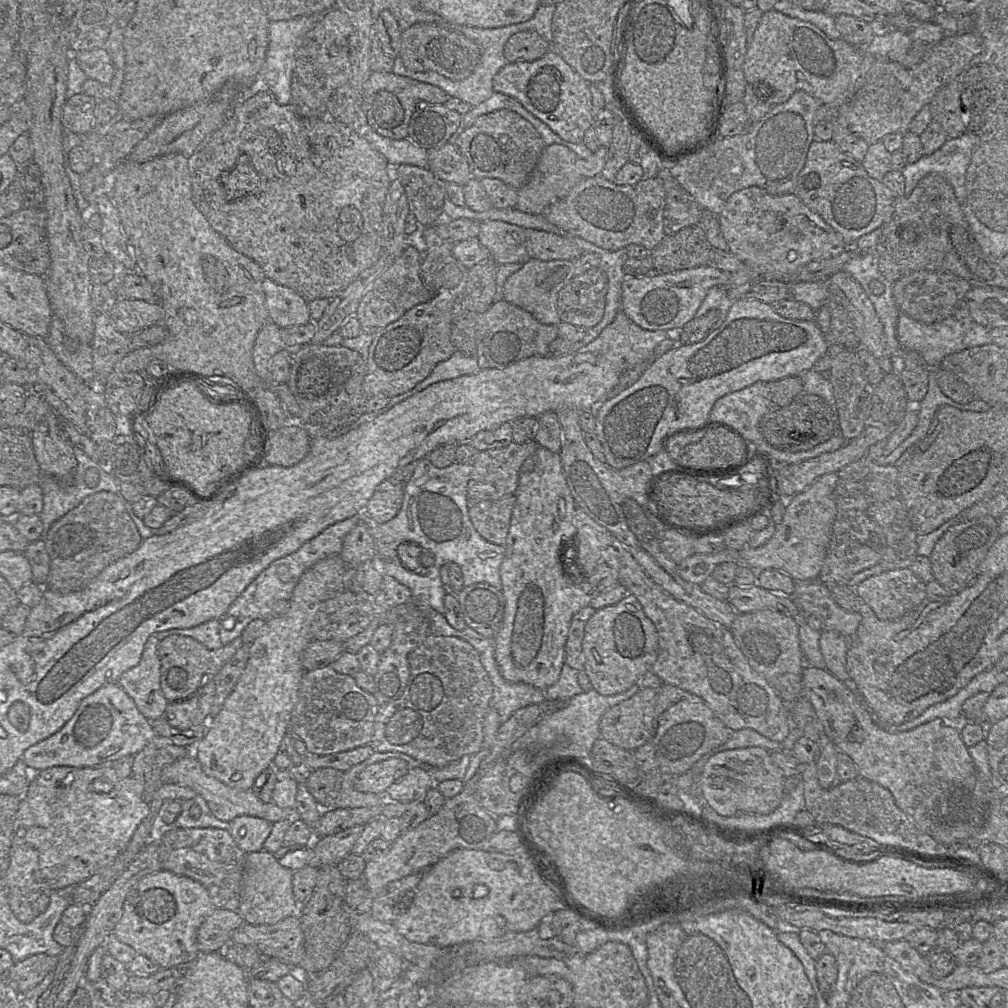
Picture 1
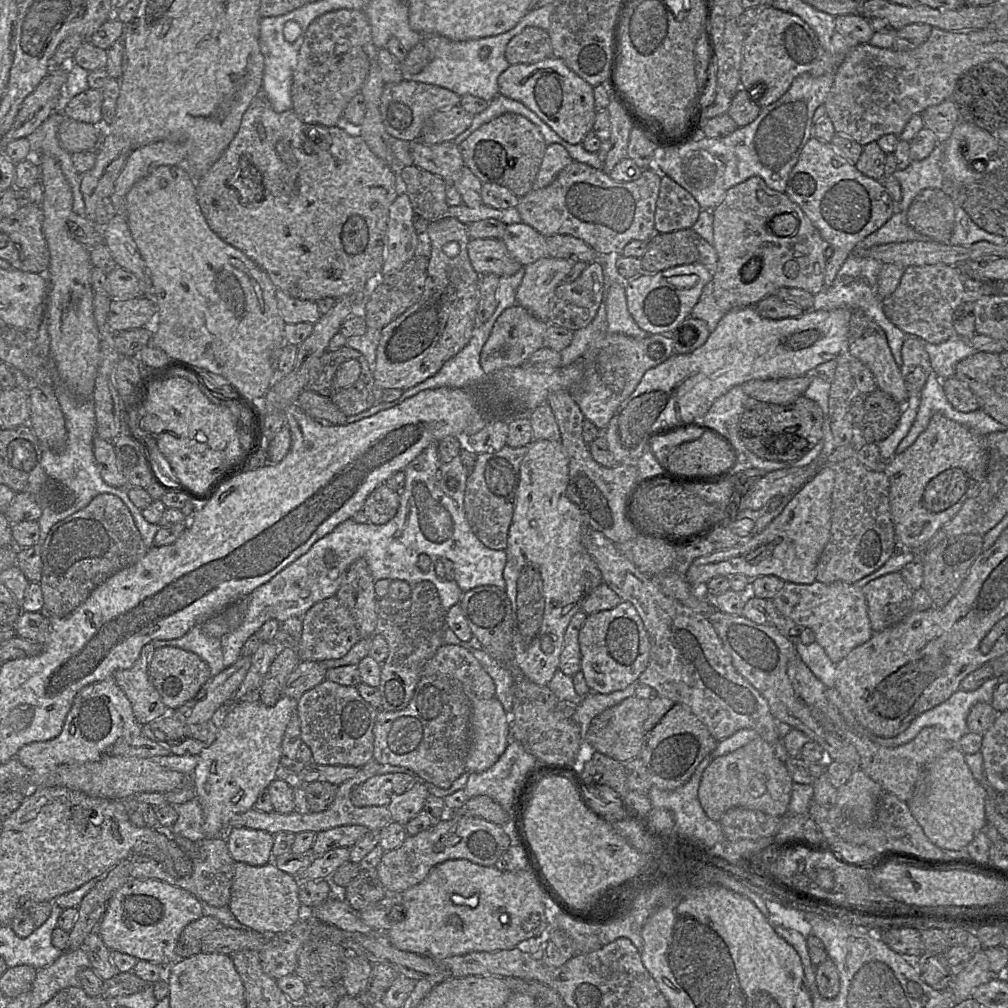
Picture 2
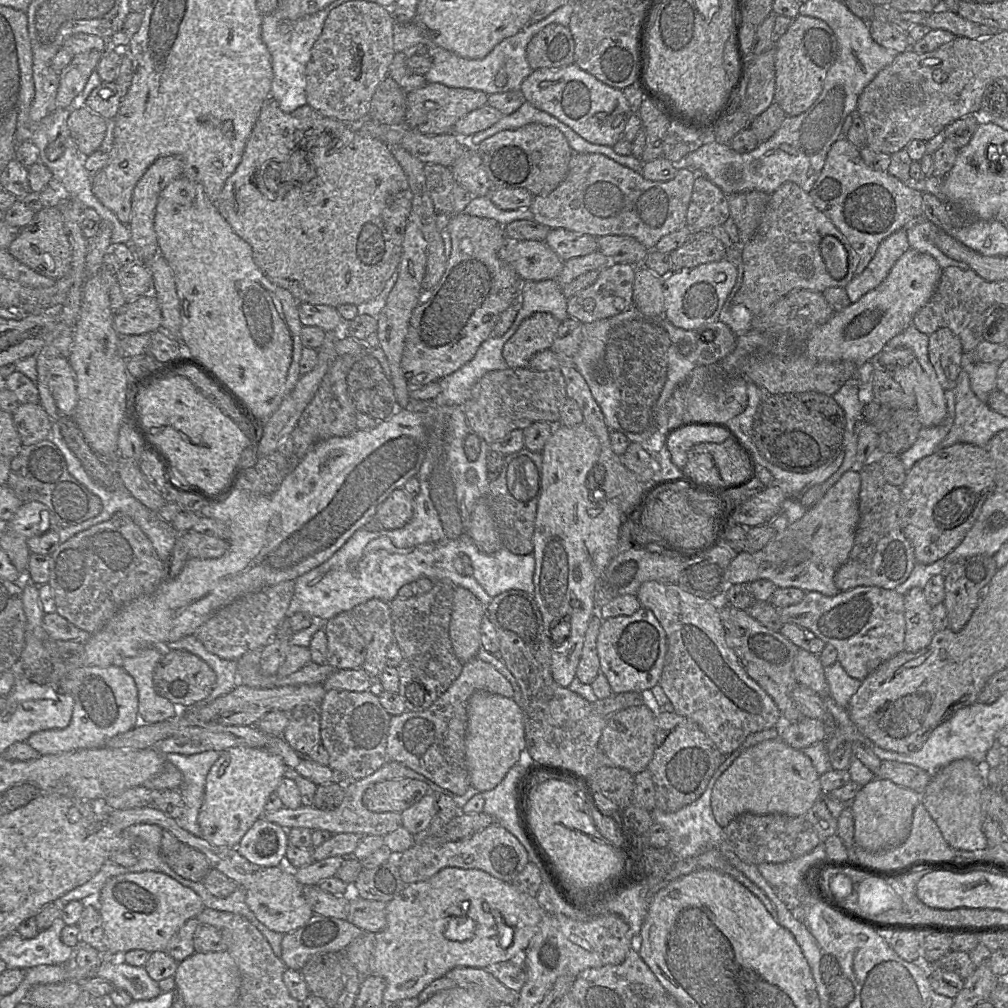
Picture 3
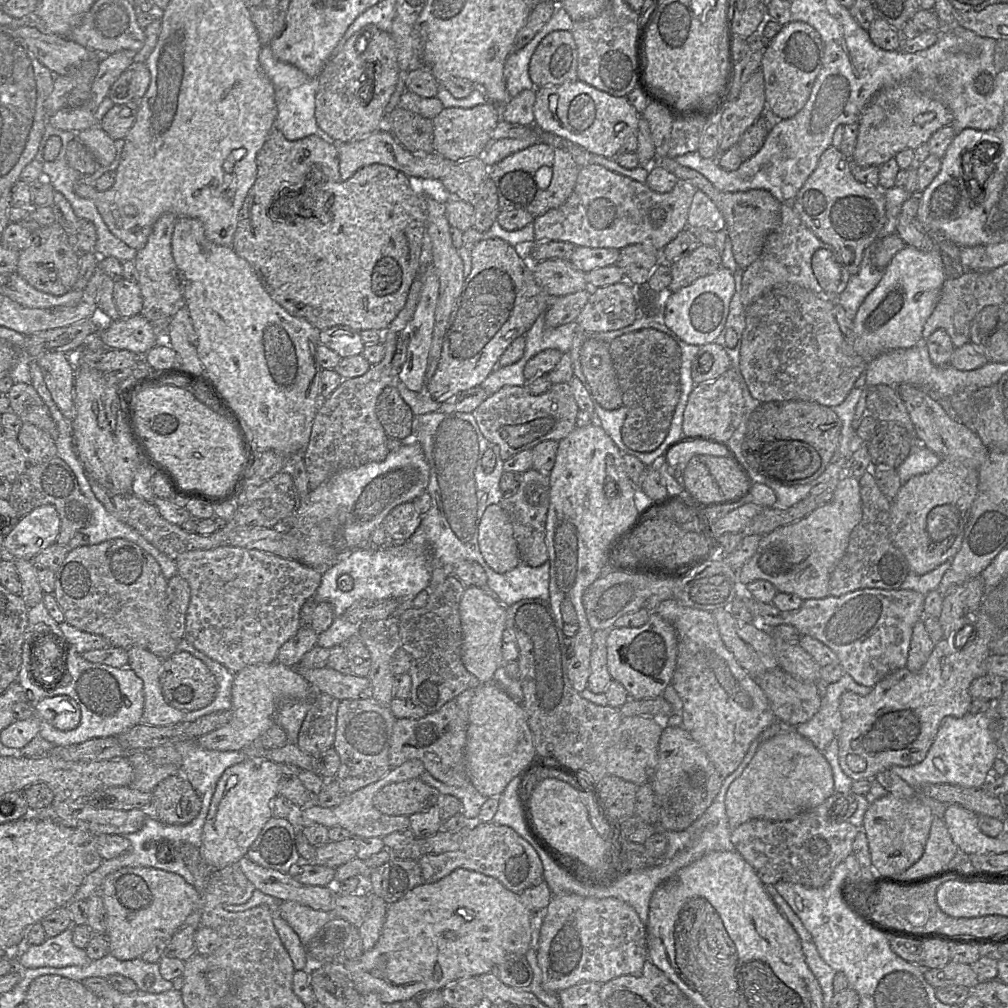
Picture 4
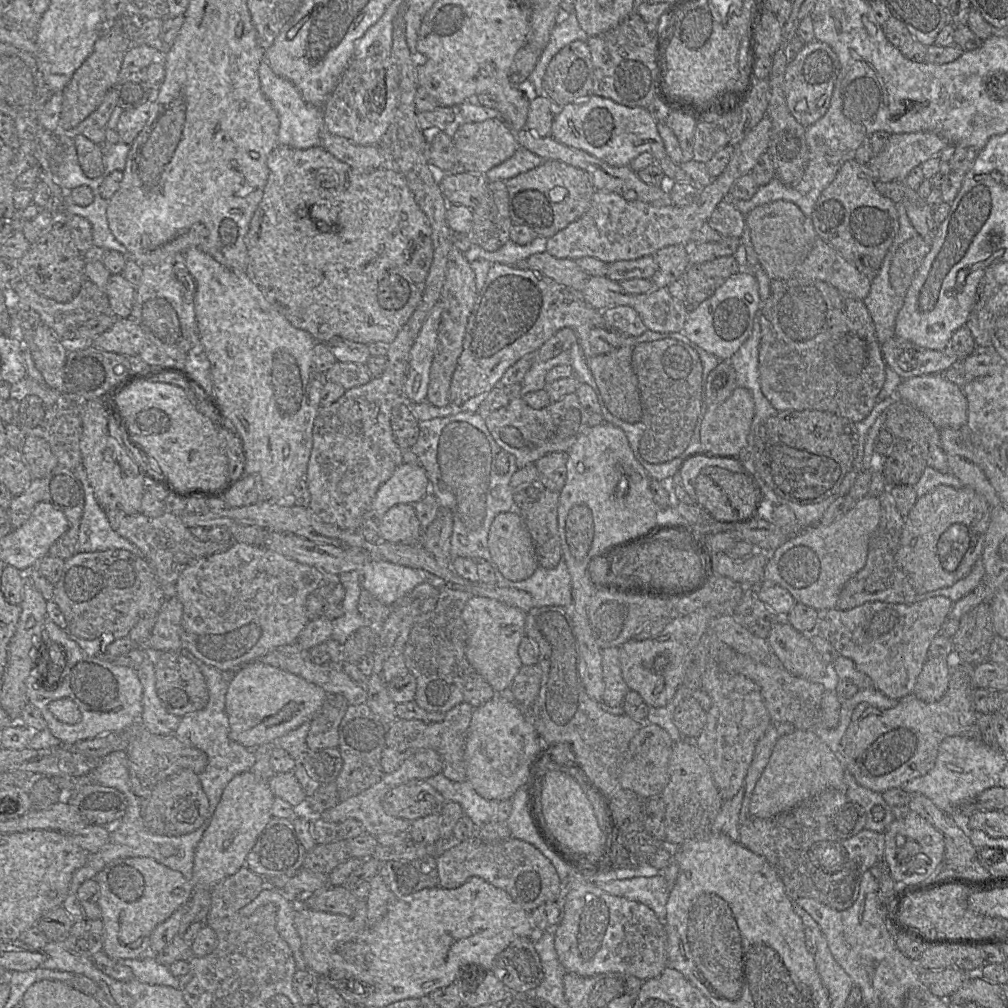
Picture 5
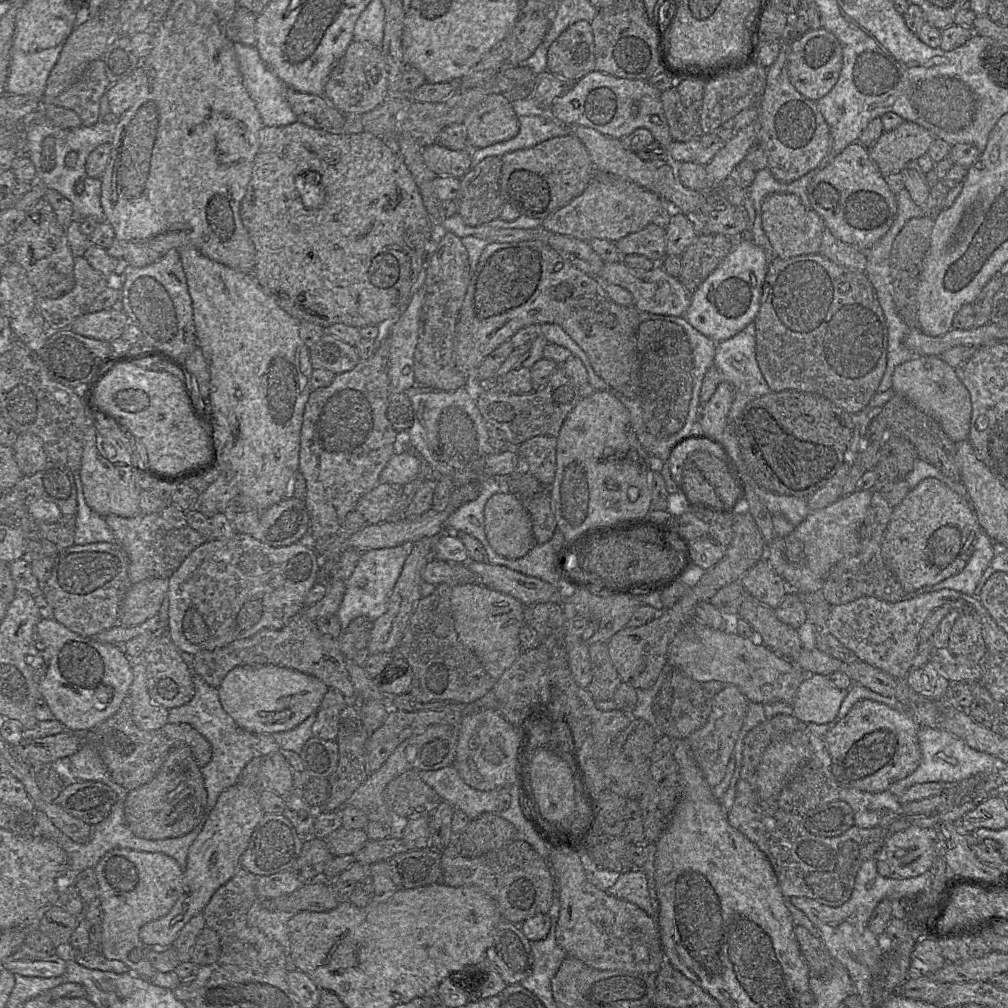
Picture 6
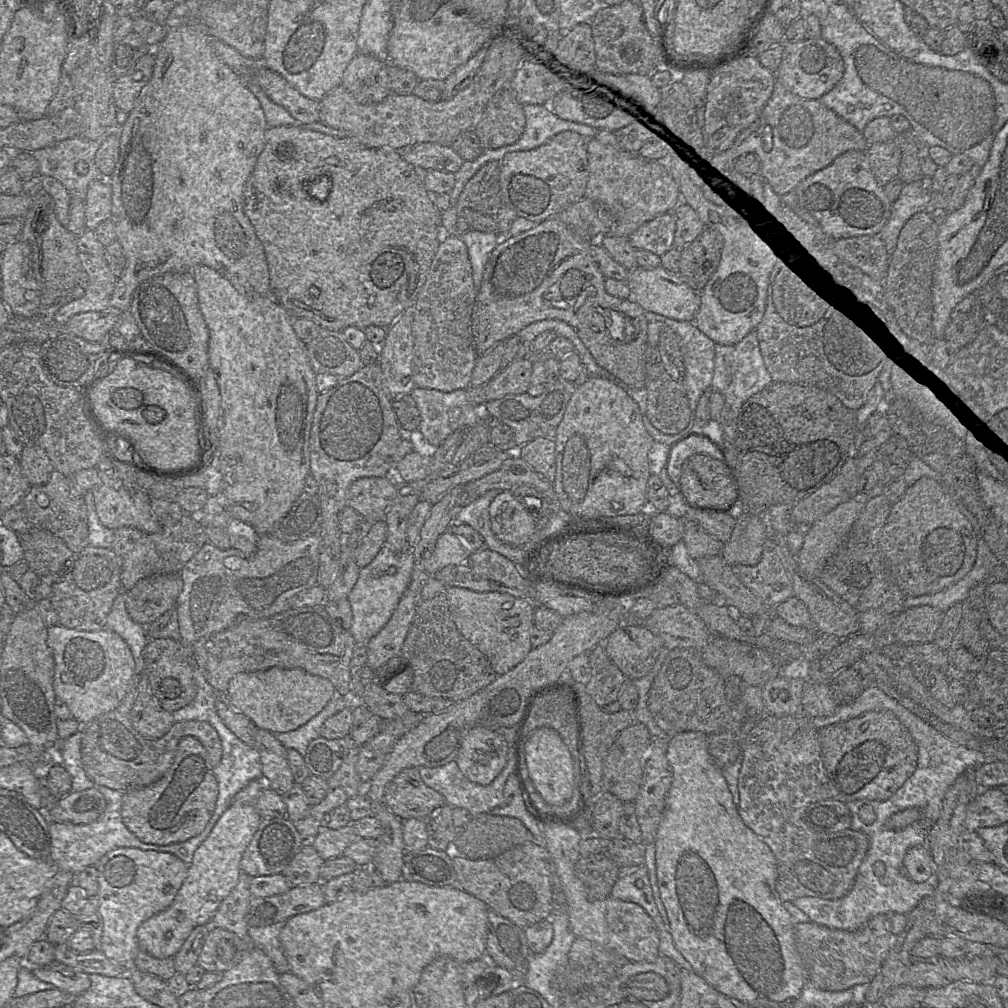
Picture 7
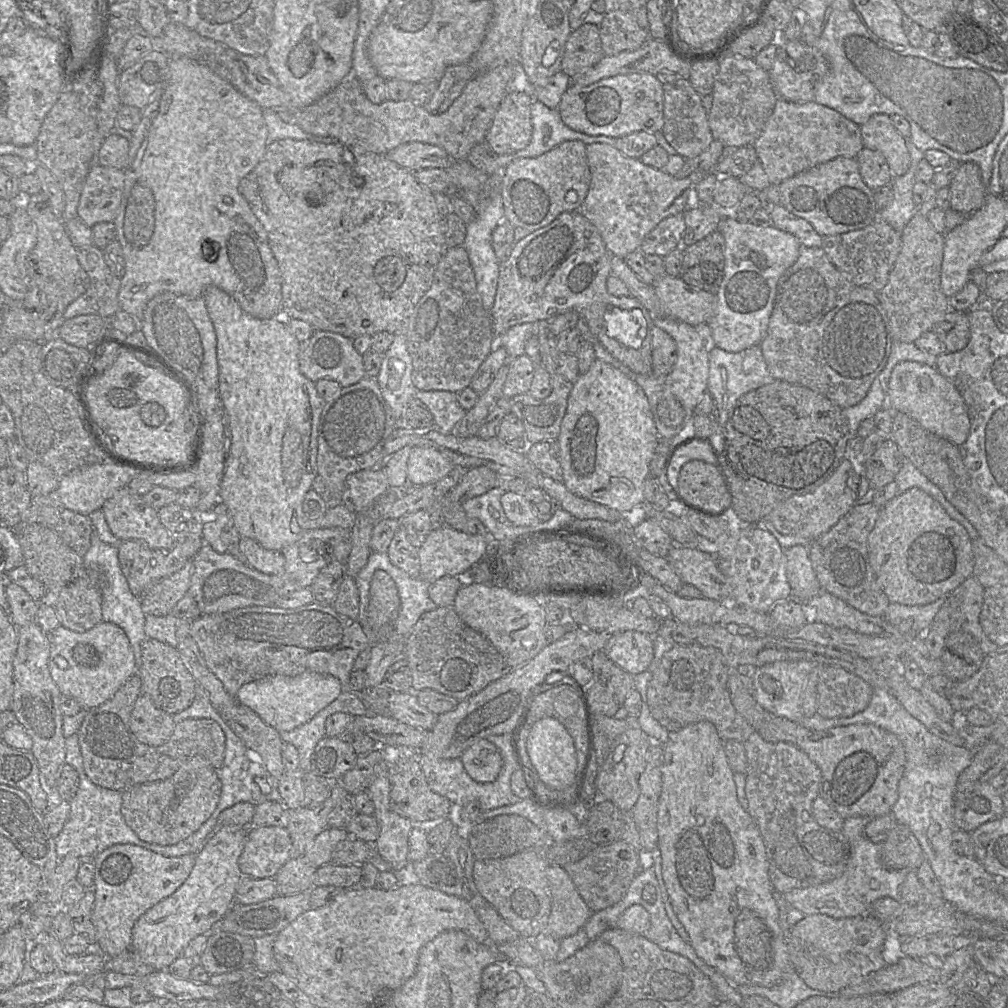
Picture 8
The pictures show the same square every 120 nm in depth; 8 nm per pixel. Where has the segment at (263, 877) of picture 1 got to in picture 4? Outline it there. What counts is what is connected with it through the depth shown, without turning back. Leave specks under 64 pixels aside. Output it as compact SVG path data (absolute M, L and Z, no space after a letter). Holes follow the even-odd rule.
M293 901L279 904L281 917L292 927L306 947L320 929L332 919L331 912L314 910Z

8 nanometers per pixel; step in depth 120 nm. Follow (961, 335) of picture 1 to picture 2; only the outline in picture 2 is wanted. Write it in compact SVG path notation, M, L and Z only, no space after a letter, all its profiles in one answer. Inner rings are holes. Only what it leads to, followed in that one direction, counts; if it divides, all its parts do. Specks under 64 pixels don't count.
M955 335L941 343L925 343L932 369L942 381L955 376L958 363L976 350L967 338Z

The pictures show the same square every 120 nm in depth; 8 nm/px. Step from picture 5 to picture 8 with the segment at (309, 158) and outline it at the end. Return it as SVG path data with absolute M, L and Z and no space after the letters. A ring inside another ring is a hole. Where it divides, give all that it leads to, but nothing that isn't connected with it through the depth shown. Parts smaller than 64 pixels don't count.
M287 138L268 143L264 156L255 168L241 179L238 190L263 226L269 247L277 261L281 276L283 318L303 320L314 330L334 332L351 340L384 331L392 335L406 333L408 320L420 298L430 288L435 268L446 250L445 218L438 212L434 193L416 180L414 172L389 160L385 154L356 151L339 142L325 144Z

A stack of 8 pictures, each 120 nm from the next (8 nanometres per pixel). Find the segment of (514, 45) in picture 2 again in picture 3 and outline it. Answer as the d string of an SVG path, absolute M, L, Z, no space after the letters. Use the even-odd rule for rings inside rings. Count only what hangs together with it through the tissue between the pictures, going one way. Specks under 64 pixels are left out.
M550 24L528 43L527 61L532 70L560 68L574 63L575 43L568 27Z

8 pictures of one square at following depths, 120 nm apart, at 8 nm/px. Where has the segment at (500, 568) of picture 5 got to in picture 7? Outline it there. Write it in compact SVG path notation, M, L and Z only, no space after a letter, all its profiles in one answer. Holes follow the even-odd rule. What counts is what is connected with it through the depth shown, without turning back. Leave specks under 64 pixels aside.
M509 490L502 491L493 499L489 516L495 537L511 546L525 544L536 531L536 520Z

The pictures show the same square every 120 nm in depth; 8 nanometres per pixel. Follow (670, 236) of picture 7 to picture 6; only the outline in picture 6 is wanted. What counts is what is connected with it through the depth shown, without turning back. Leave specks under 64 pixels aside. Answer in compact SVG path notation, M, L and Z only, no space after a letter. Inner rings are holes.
M651 223L638 232L628 234L615 244L623 255L643 255L655 263L661 262L667 256L666 231L658 223Z

